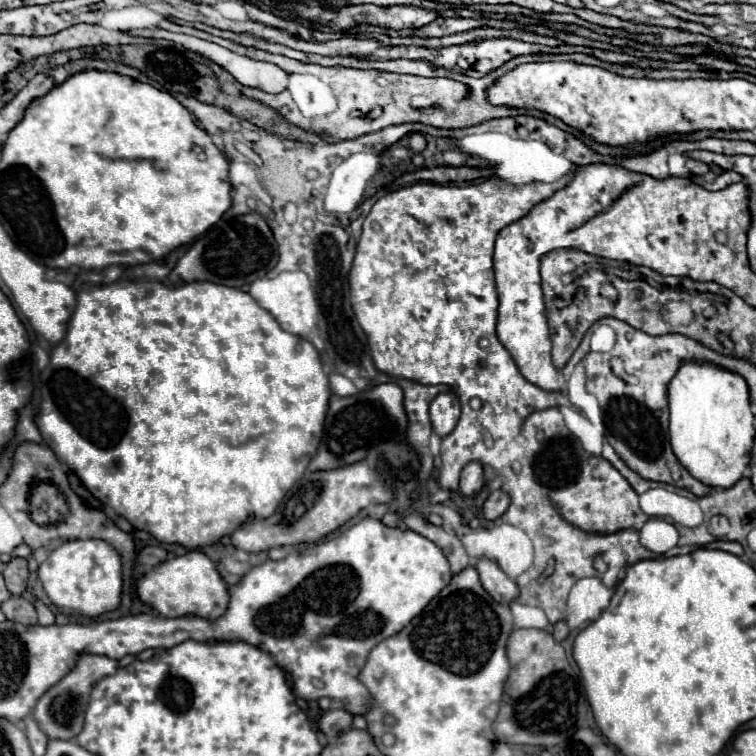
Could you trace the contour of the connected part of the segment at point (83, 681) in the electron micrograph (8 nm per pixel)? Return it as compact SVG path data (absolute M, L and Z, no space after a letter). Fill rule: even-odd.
M81 654L75 668L63 676L57 684L53 684L37 702L33 716L39 722L39 728L49 736L49 738L59 738L59 740L71 740L75 738L81 728L83 728L83 716L89 704L91 688L95 682L99 682L103 676L111 676L111 672L117 672L119 662L107 656L97 656L97 654Z

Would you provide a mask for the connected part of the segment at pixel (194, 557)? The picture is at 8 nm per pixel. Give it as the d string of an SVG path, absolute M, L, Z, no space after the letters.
M199 550L157 564L151 572L143 574L137 580L137 594L141 602L155 608L165 618L195 614L201 618L215 620L227 610L227 602L229 602L227 584L223 582L215 564Z

